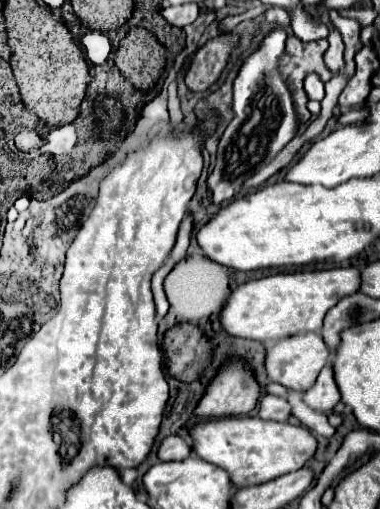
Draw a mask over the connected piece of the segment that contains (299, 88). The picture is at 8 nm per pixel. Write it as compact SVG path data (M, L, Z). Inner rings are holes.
M289 36L286 41L285 53L281 57L279 71L281 71L287 87L293 93L293 101L297 105L297 113L299 113L301 123L309 121L309 117L311 117L311 113L307 109L309 99L303 89L305 75L309 71L315 71L323 81L329 81L333 77L333 73L325 67L325 61L323 61L327 47L329 47L327 39L301 43L295 39L295 36Z

